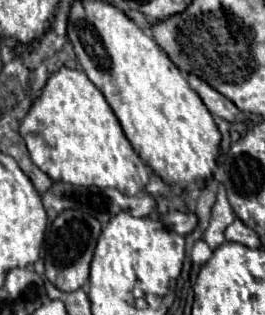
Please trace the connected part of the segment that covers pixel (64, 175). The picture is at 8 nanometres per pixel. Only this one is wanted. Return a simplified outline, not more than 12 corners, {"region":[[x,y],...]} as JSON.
{"region":[[84,71],[48,77],[20,135],[54,181],[136,195],[148,165]]}

